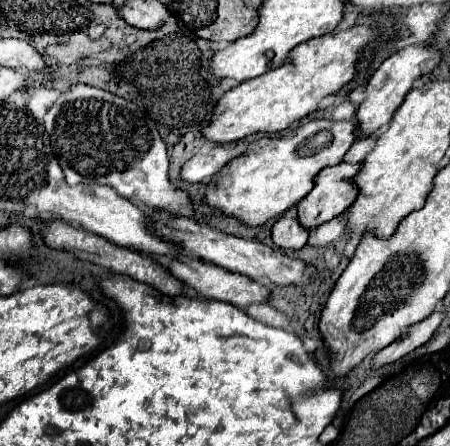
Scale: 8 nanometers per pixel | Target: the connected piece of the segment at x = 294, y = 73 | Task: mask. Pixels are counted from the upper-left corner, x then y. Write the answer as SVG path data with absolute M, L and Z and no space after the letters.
M361 24L299 44L293 48L291 60L281 64L281 68L273 68L229 90L217 102L211 124L207 130L203 130L203 134L213 142L227 144L255 132L277 132L289 128L293 122L299 122L301 118L315 112L317 104L325 96L339 92L357 76L361 50L379 34L379 28Z

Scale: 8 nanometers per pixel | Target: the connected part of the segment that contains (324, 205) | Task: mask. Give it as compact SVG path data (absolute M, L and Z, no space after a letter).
M339 162L321 170L311 194L299 202L297 218L301 226L313 228L343 214L359 194L359 188L355 184L359 170L361 164L349 162Z

